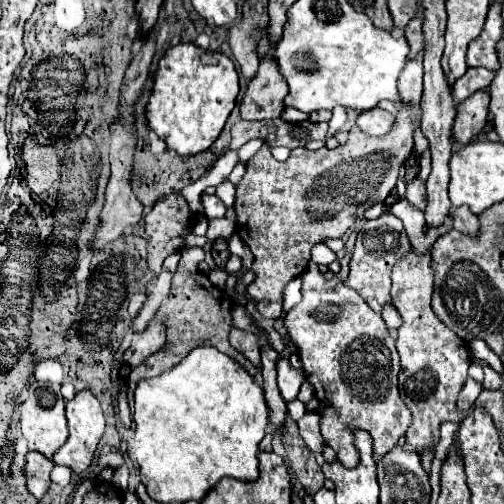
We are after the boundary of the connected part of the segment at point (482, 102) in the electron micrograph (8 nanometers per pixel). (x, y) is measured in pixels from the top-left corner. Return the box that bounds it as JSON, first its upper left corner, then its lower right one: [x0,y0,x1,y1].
[452,90,490,146]

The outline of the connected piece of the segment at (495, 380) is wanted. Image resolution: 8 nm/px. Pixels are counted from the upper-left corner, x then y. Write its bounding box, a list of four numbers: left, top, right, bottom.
[472,358,502,390]

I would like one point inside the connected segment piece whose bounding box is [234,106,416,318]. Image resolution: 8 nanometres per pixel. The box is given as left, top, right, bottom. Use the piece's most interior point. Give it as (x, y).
(284, 208)

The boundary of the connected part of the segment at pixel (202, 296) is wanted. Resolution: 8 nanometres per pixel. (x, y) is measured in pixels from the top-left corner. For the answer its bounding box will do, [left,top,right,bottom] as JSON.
[127,248,256,413]

